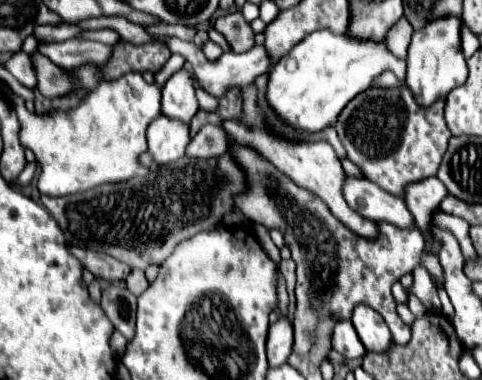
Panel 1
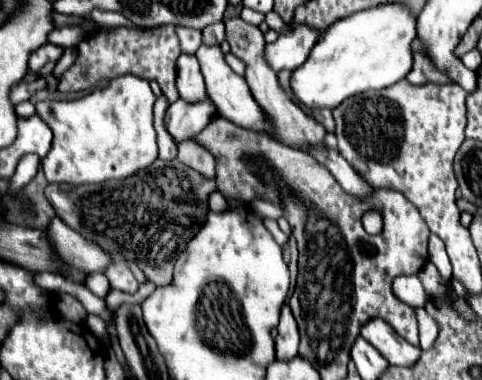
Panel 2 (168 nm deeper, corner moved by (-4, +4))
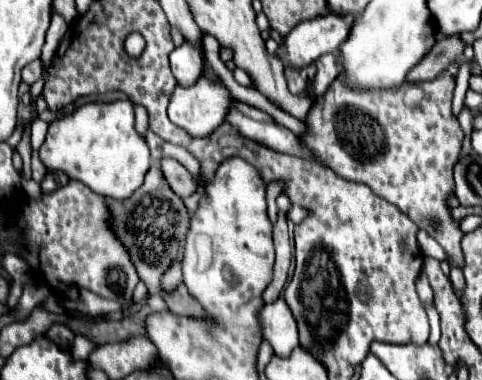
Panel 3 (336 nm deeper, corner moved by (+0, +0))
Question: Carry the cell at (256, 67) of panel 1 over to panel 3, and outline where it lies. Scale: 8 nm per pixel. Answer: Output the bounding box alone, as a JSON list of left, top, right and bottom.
[282,15,356,67]

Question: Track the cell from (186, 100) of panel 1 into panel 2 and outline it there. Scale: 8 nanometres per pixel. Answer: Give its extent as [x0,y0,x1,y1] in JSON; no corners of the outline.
[176,55,206,103]

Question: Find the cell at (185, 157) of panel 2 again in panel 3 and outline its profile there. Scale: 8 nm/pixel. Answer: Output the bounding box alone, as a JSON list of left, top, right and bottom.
[160,159,196,197]

